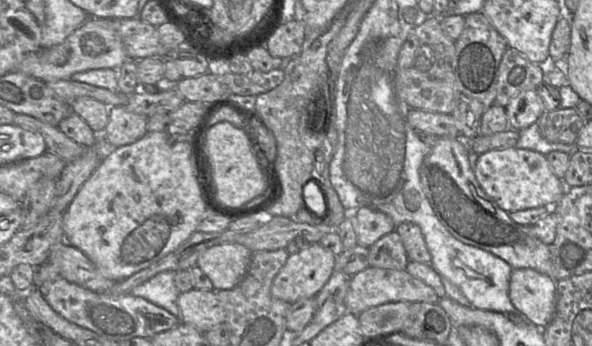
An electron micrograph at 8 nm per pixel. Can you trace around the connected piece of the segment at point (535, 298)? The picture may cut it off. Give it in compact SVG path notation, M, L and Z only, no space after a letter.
M531 268L513 269L509 298L530 323L544 329L556 311L557 281Z

